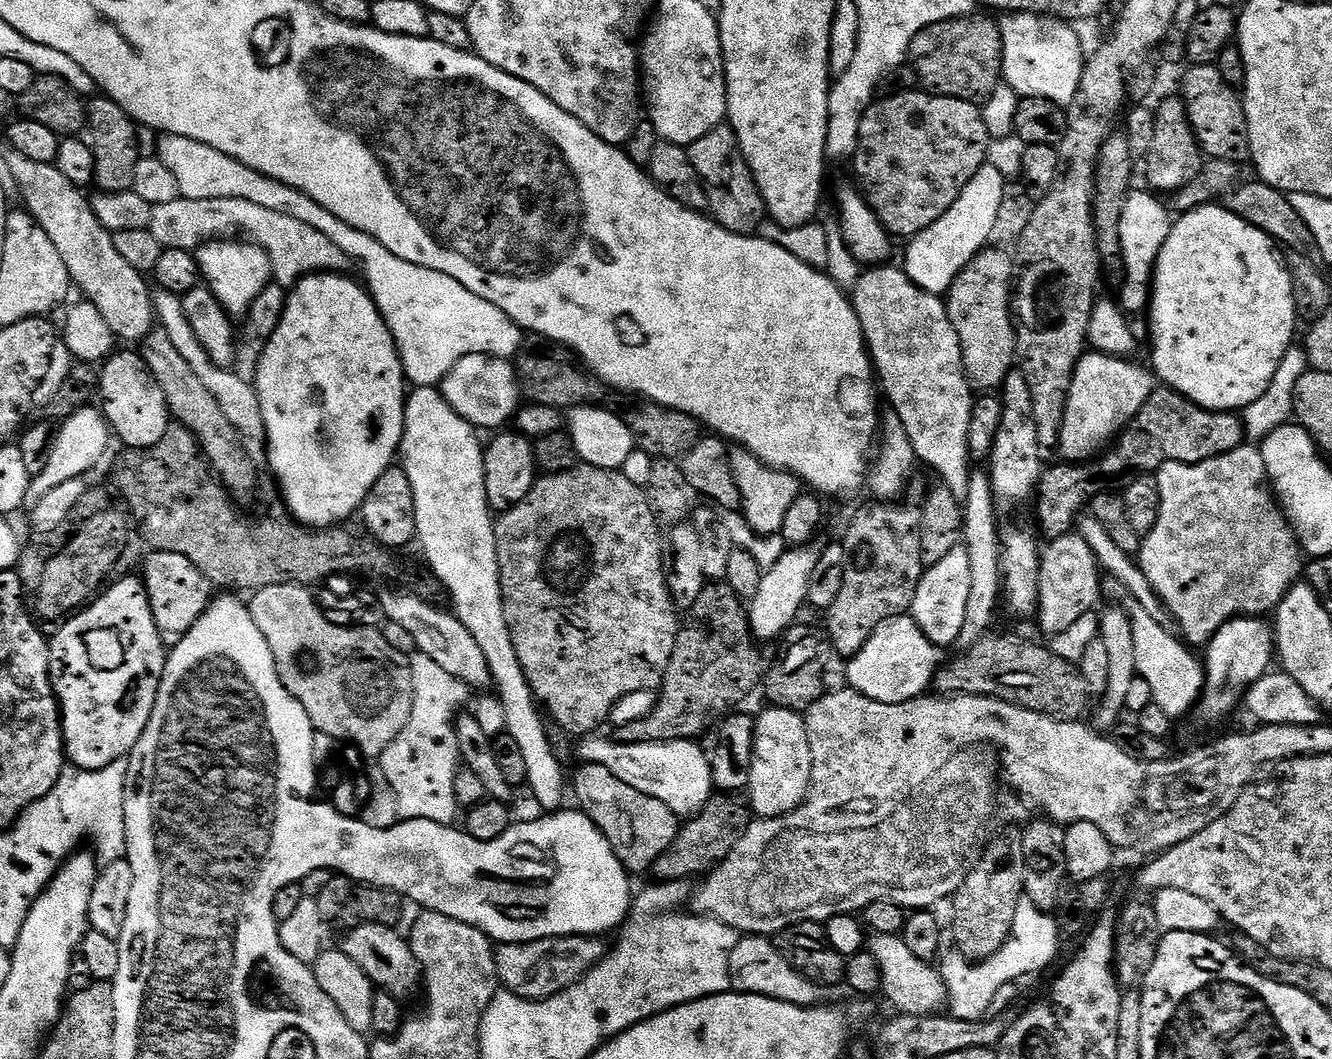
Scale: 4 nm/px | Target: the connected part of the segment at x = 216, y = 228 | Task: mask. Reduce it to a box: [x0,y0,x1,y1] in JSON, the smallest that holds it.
[151,198,350,290]

